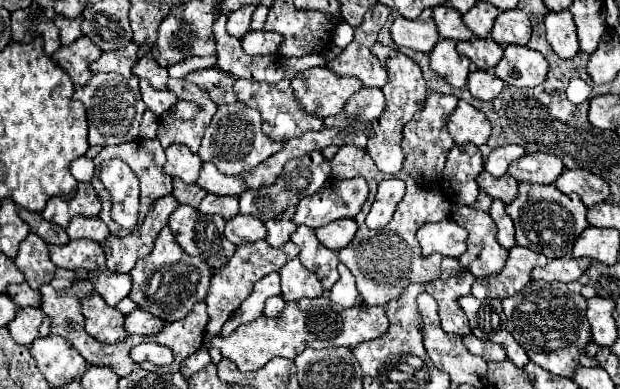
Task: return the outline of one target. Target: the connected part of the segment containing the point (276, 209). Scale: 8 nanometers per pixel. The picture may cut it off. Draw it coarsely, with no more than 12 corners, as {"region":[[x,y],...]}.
{"region":[[321,152],[289,160],[273,184],[239,196],[267,222],[315,194],[331,174]]}

